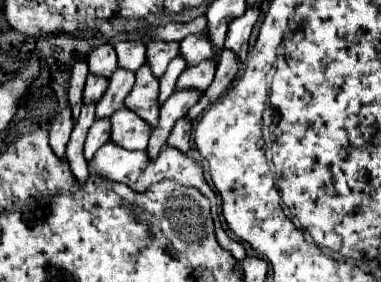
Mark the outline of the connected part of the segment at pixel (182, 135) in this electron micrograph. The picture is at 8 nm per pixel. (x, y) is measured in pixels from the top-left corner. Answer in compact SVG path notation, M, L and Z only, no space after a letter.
M182 117L182 119L174 125L174 129L172 129L166 145L168 145L168 147L176 147L176 149L180 149L182 153L188 153L188 149L190 149L190 135L192 135L192 125L186 121L186 117Z

